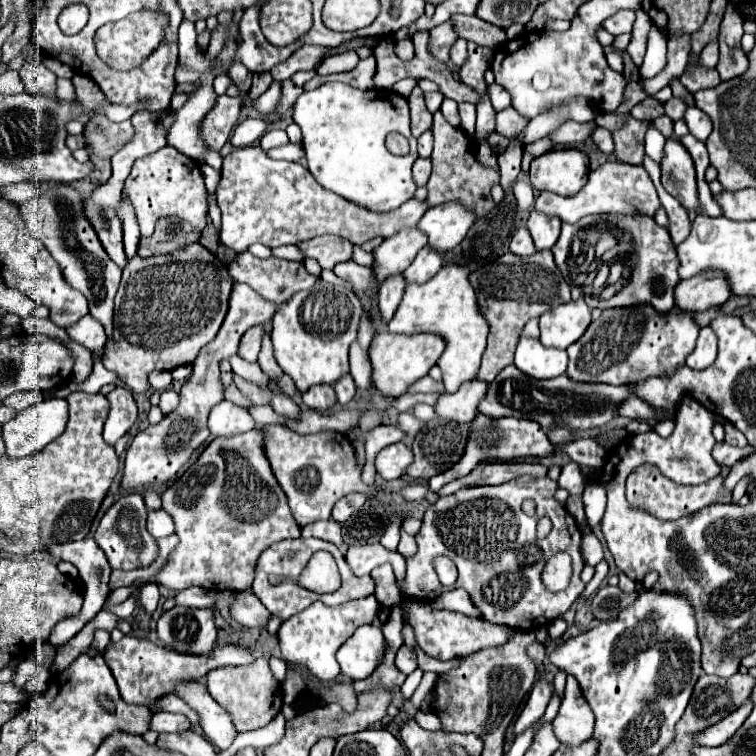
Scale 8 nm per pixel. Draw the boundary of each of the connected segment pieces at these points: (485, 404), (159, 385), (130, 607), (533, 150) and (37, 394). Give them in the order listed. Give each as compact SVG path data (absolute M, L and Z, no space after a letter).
M507 365L495 377L495 381L489 383L485 401L479 403L479 411L487 417L521 417L537 421L541 427L559 423L571 431L577 431L611 421L617 415L617 405L629 395L629 389L623 385L613 387L603 383L573 383L567 375L555 377L553 381L537 381L533 377L525 377L525 373L521 373L515 365Z
M153 371L149 375L149 383L155 391L162 391L168 388L172 383L171 371Z
M130 596L127 600L122 603L117 603L117 605L109 605L109 601L105 601L105 609L111 611L115 617L118 619L128 619L131 617L135 607L136 607L136 598Z
M545 137L545 139L539 139L539 141L531 143L531 145L527 145L527 147L525 147L525 151L527 151L527 153L531 153L533 157L537 157L537 155L543 155L543 153L551 151L551 149L553 149L553 145L555 145L555 143L553 143L549 137Z
M19 391L19 393L13 393L7 399L3 399L3 405L11 407L15 411L23 411L23 409L27 409L29 405L33 405L41 399L43 399L41 391Z

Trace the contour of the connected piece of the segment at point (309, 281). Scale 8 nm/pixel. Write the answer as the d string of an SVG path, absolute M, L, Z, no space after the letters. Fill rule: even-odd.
M249 251L235 255L235 259L229 263L229 275L239 283L247 283L257 293L261 293L261 297L273 301L275 305L283 305L293 293L297 293L301 289L311 289L313 283L317 281L313 275L307 273L307 269L303 267L301 261L285 261L285 259L277 259L277 257L259 259L255 255L251 255Z

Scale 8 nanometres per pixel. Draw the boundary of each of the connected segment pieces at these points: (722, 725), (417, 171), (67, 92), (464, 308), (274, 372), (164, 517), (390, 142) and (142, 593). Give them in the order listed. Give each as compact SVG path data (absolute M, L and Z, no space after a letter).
M747 701L745 705L741 705L739 709L735 709L733 713L729 713L729 717L721 719L719 723L703 729L701 733L693 735L693 741L697 745L705 745L705 747L717 747L723 745L725 741L729 741L729 737L733 737L733 733L743 725L743 721L749 717L753 709L753 703Z
M417 159L413 165L413 181L417 183L417 187L423 187L429 181L431 175L431 159Z
M58 78L57 79L56 96L65 101L75 101L77 95L75 95L75 87L69 79Z
M445 265L435 277L431 277L425 285L407 285L403 301L389 321L387 329L391 333L435 333L445 339L445 351L437 361L437 367L443 373L445 391L453 393L461 387L461 383L471 381L479 369L481 355L485 351L489 325L479 311L477 295L469 285L469 271L459 265Z
M267 329L267 333L263 335L263 343L261 343L261 353L259 353L259 365L261 369L273 379L273 377L279 377L283 375L281 367L277 365L275 357L273 357L273 347L271 347L271 331Z
M165 509L149 511L149 517L147 517L147 529L149 529L149 533L151 533L155 539L167 537L167 535L173 535L173 533L175 533L173 519L171 519L171 515L169 515Z
M391 133L387 135L387 149L395 155L405 155L409 153L409 143L401 133Z
M147 583L139 589L139 603L143 605L147 615L153 615L153 611L157 609L157 601L159 601L159 591L155 583Z

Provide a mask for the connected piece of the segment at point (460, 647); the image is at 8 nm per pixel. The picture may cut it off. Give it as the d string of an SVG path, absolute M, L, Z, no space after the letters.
M411 603L411 605L403 605L403 611L407 615L407 621L413 625L415 635L417 635L417 643L421 645L421 649L441 661L447 659L455 659L455 657L463 657L469 653L475 653L479 649L489 647L497 647L501 643L508 640L509 627L505 625L489 625L485 619L477 619L477 617L467 617L463 613L455 613L455 611L437 611L431 609L429 603Z

